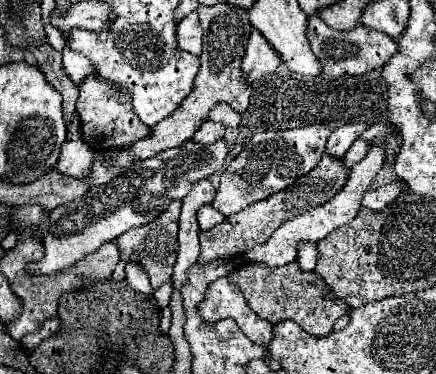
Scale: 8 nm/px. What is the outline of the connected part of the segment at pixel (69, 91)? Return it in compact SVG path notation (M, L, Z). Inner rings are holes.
M48 43L29 50L48 82L61 93L61 97L63 97L63 119L65 119L65 125L71 125L71 119L75 119L75 115L77 115L75 113L77 89L75 89L75 83L65 73L62 65L62 53L55 51Z

